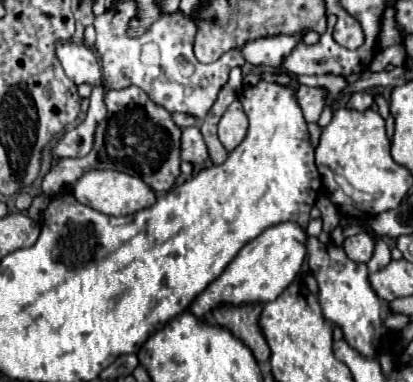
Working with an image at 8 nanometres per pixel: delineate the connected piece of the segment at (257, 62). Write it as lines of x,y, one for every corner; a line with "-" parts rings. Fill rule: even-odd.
309,30
299,32
297,36
269,36
269,38
259,38
243,46
241,54
247,62
251,62
257,68
279,68
283,58
291,54
291,50
297,46
297,42
303,40
303,36

